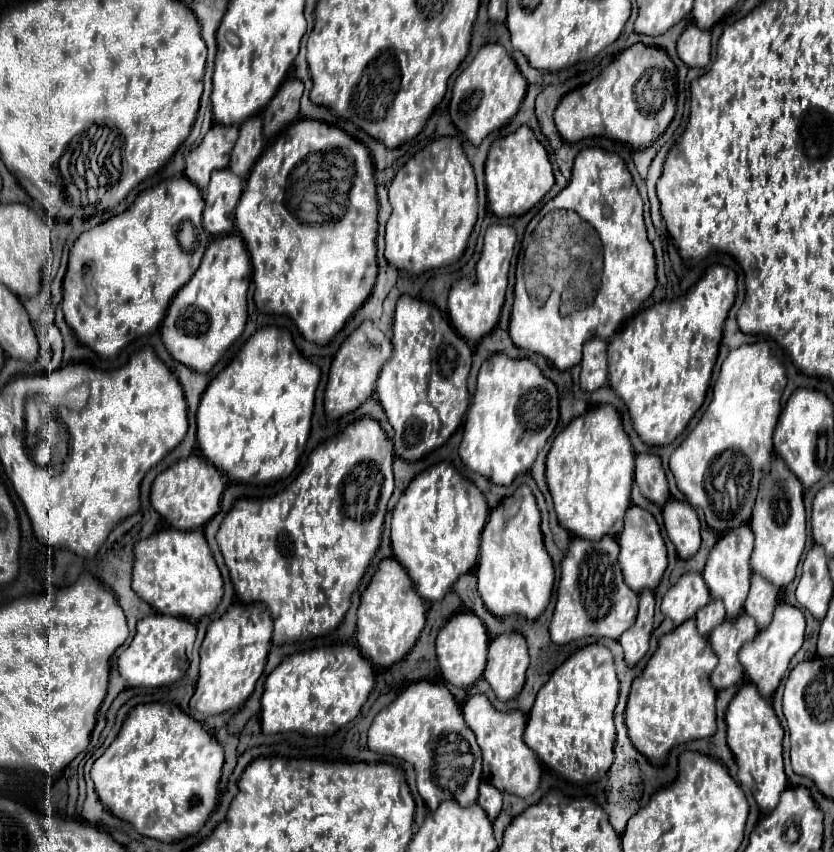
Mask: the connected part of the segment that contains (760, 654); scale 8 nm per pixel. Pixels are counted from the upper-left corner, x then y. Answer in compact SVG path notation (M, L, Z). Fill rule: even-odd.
M781 602L777 608L775 608L775 616L773 616L773 622L761 630L757 634L757 638L749 644L745 644L745 648L741 648L741 664L745 668L745 674L751 678L751 682L759 688L759 692L771 700L771 696L775 694L791 658L795 656L795 652L801 648L803 644L803 634L805 634L805 618L803 618L803 612L791 604L785 604Z

